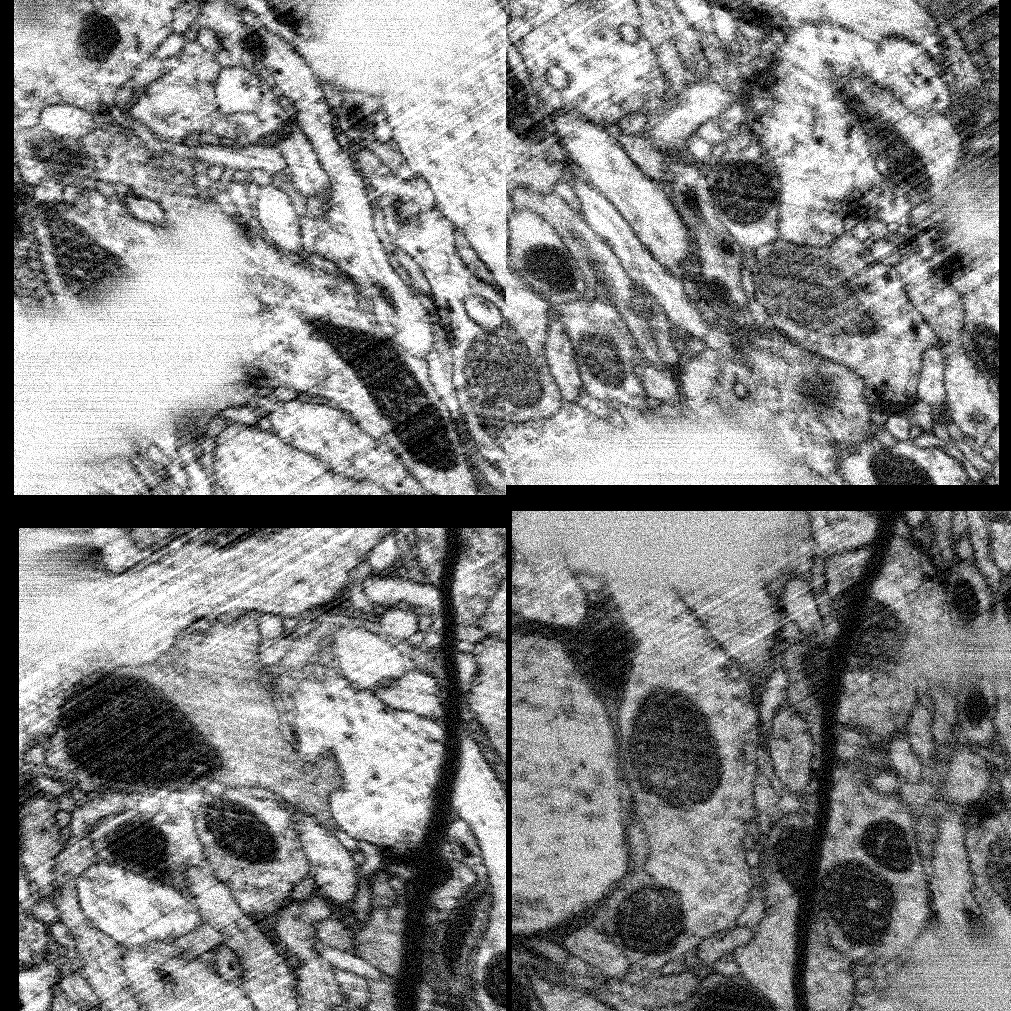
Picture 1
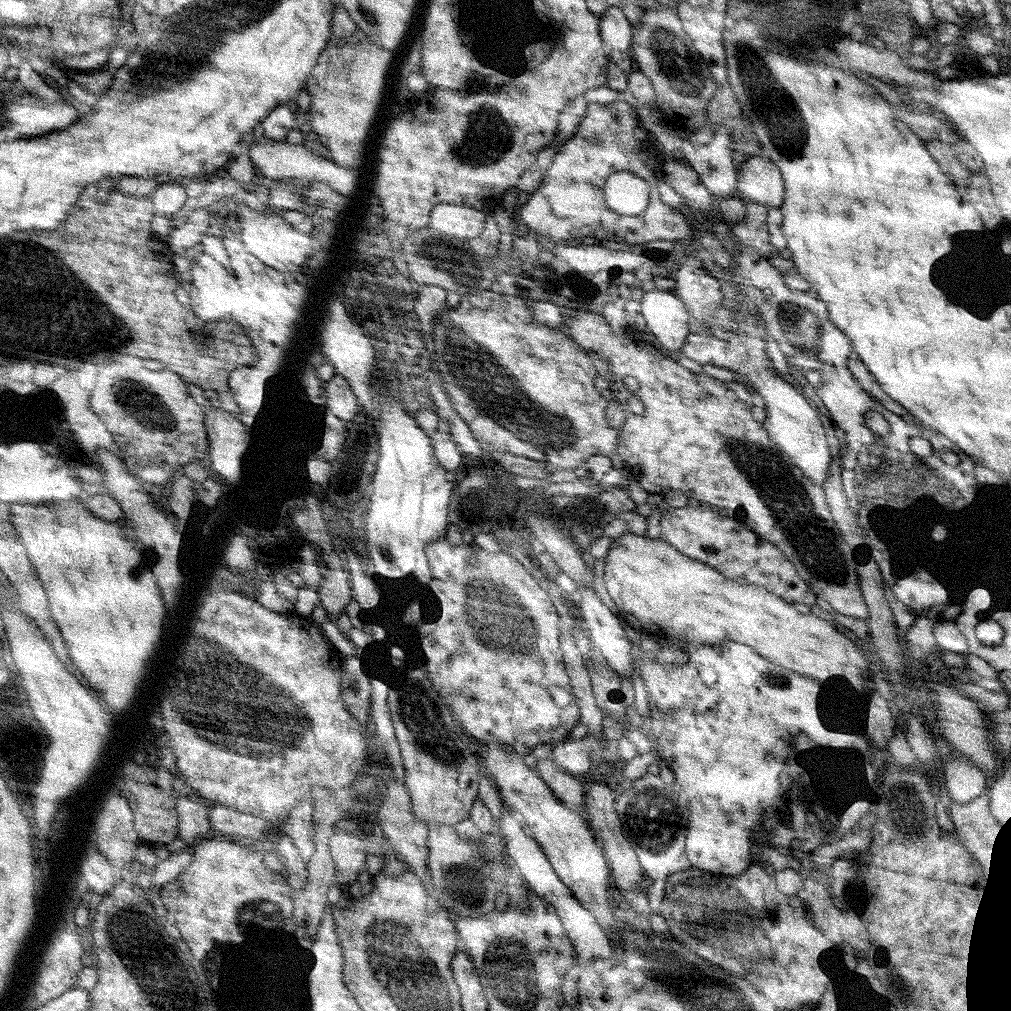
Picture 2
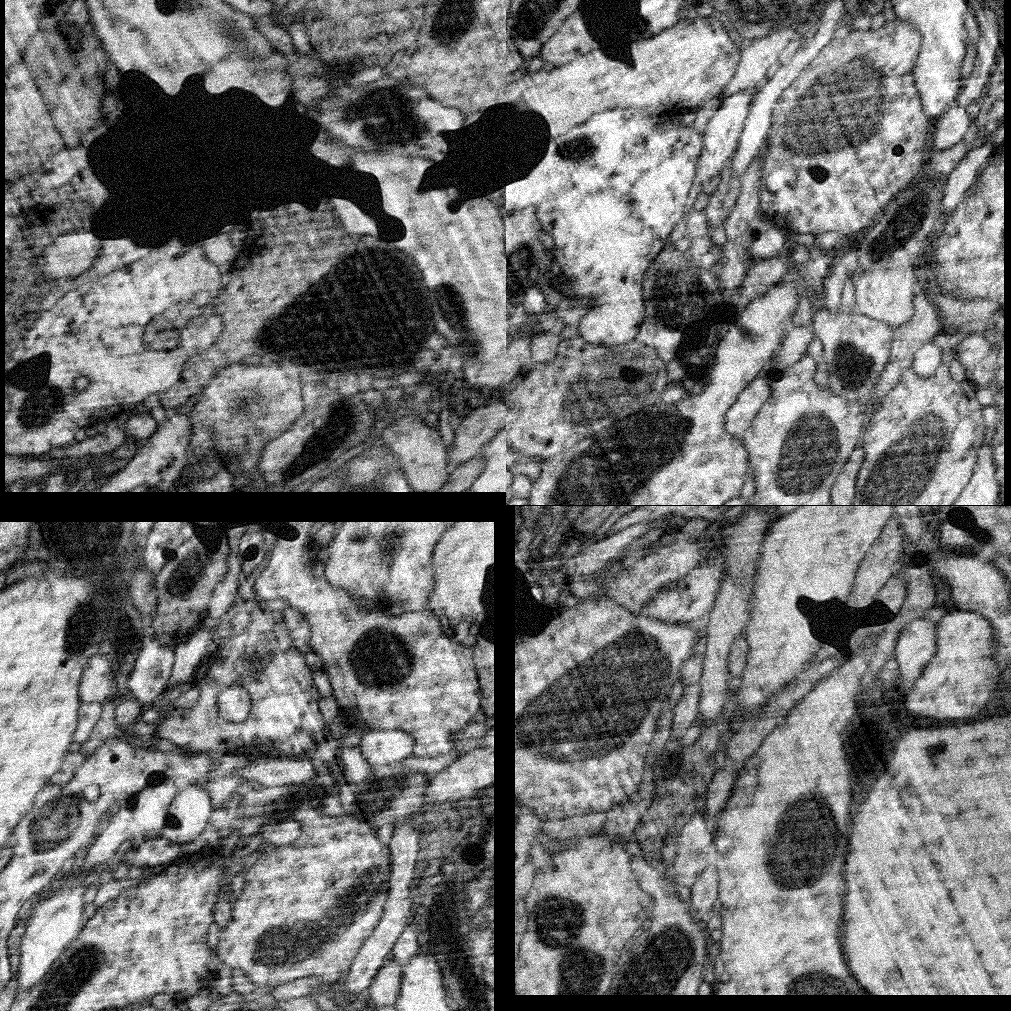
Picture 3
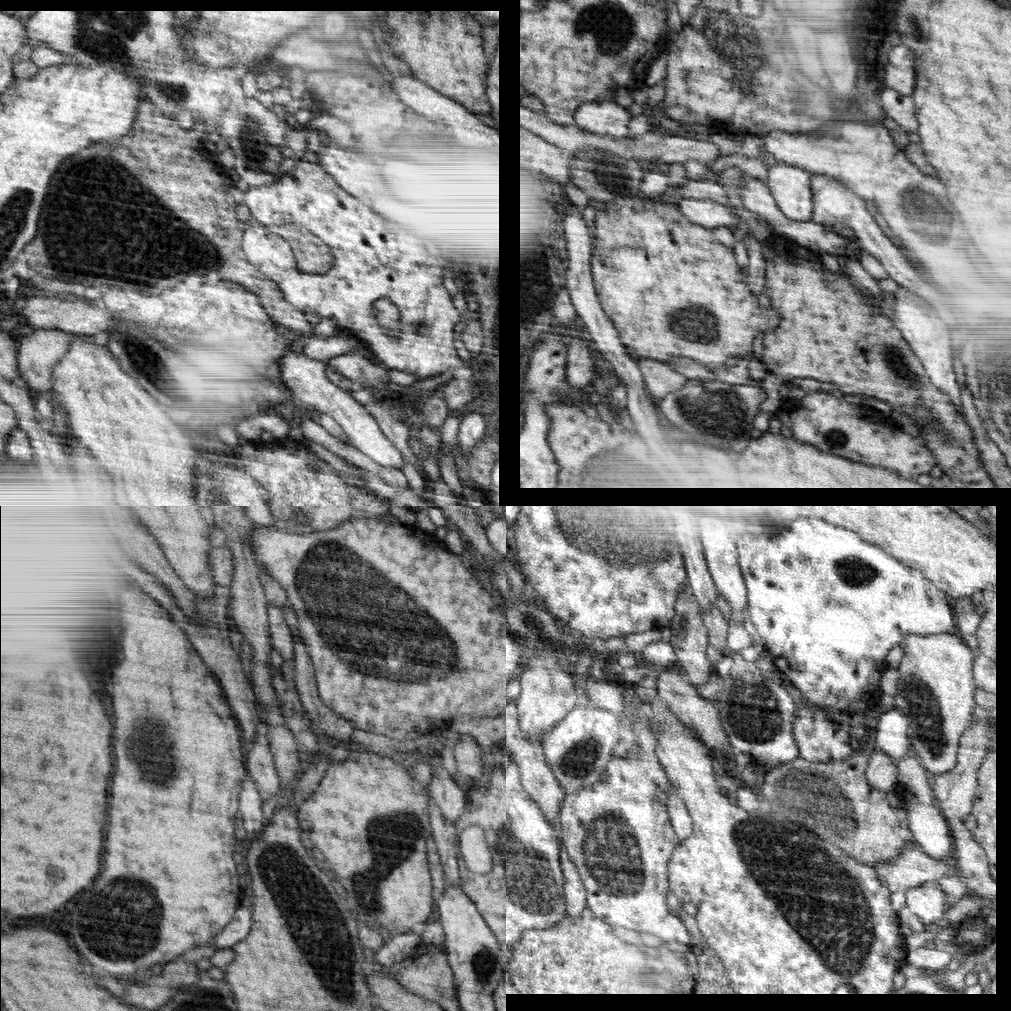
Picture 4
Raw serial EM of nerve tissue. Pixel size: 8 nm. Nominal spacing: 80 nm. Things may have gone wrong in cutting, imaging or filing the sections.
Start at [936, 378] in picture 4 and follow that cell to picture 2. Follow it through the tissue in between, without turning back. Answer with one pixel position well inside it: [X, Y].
[792, 423]

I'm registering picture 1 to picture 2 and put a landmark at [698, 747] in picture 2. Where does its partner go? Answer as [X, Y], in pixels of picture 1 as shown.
[791, 122]

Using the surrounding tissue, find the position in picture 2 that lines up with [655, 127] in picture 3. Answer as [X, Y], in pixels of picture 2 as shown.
[687, 654]

